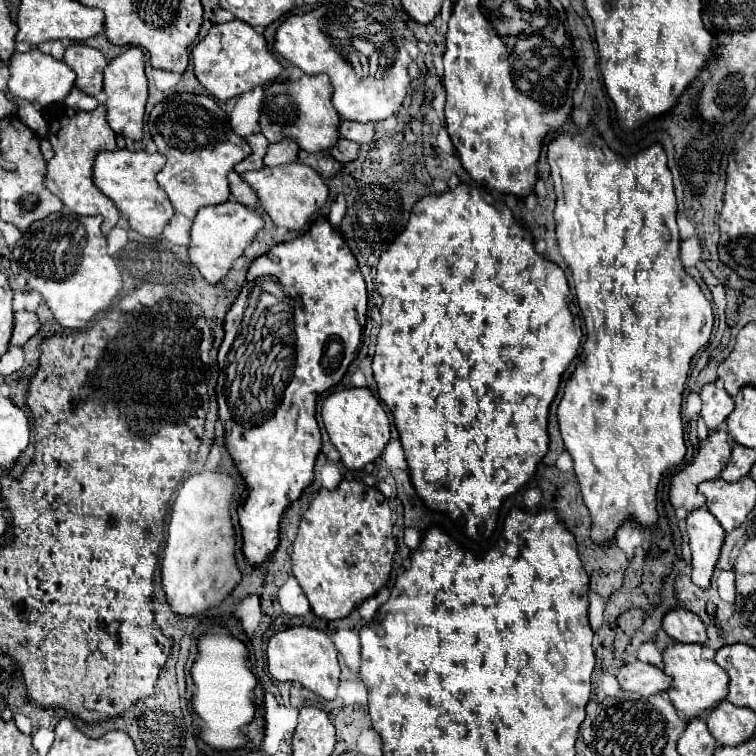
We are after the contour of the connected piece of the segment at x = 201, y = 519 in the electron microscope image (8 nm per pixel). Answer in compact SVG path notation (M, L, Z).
M202 470L188 476L178 490L162 560L162 588L178 616L192 616L218 606L240 582L234 556L236 532L230 516L230 502L236 488L234 476L220 470Z

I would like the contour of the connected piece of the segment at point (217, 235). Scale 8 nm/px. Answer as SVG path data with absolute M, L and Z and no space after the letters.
M234 200L202 208L202 210L198 210L198 214L192 222L188 258L210 284L216 284L220 278L226 276L226 272L232 268L232 262L254 240L256 232L262 230L262 224L264 222L262 222L260 214L256 214L254 210L242 206Z

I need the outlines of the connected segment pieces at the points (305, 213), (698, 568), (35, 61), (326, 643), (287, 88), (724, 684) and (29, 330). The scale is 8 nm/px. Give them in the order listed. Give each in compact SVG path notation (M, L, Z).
M290 162L284 166L276 166L276 168L264 166L260 170L244 172L242 178L256 190L256 196L258 196L262 208L266 210L266 214L272 218L272 222L276 226L284 226L286 230L292 230L292 232L302 230L306 226L306 222L310 220L310 216L318 208L322 208L328 198L328 192L326 192L328 188L326 188L324 180L320 178L320 174L300 162Z
M706 506L696 508L686 518L690 550L692 550L692 582L700 588L710 584L712 570L720 556L720 546L726 532Z
M32 48L28 52L16 52L8 60L8 70L10 70L10 80L8 80L8 90L16 98L24 98L28 102L38 102L40 106L48 106L54 102L62 102L70 88L74 86L74 70L68 68L66 62L54 60L48 54L42 54L38 48Z
M310 626L286 628L282 632L276 632L268 640L266 656L268 656L268 672L276 680L300 682L304 688L312 690L314 694L322 696L324 700L336 698L336 686L340 682L338 650L326 632L310 628Z
M304 74L300 80L274 82L264 88L264 104L260 110L260 130L268 142L278 142L284 138L294 140L306 152L328 150L338 140L340 116L330 102L332 86L326 74Z
M674 642L674 644L664 648L662 658L664 658L662 672L672 678L672 686L666 692L668 692L674 708L678 712L682 712L686 718L702 716L706 710L710 710L720 700L726 698L726 694L728 694L728 676L726 676L724 668L720 668L714 660L706 660L702 656L702 646L700 644Z
M16 312L14 314L14 330L10 344L14 346L24 346L40 328L40 322L34 312Z

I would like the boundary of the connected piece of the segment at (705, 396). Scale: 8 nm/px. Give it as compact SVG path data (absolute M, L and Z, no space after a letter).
M706 384L700 392L700 398L702 398L700 416L704 418L708 428L716 428L718 424L722 424L734 410L734 400L730 398L730 394L716 384Z

